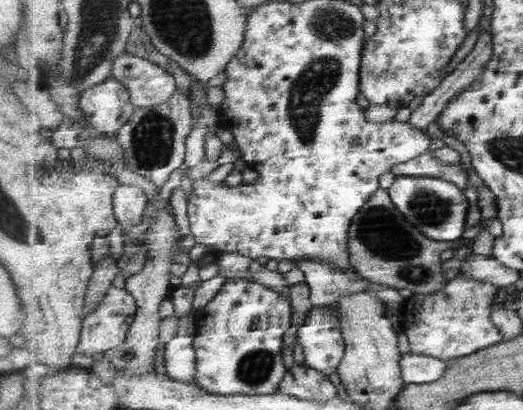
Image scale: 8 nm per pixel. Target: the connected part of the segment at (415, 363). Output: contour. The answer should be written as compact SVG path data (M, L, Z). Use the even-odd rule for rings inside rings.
M420 354L404 355L400 361L407 384L430 384L440 380L449 367L448 361Z

